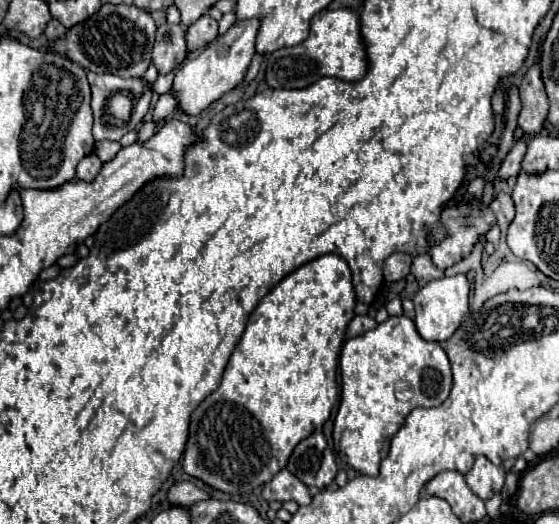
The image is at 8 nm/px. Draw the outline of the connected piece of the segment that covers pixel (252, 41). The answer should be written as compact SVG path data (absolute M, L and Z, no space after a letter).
M240 20L228 28L226 34L218 36L208 48L204 48L198 56L190 58L174 76L172 92L178 98L178 104L186 114L198 114L204 108L208 108L214 100L218 100L222 94L238 86L246 70L252 62L252 56L256 54L256 36L260 30L260 20Z

